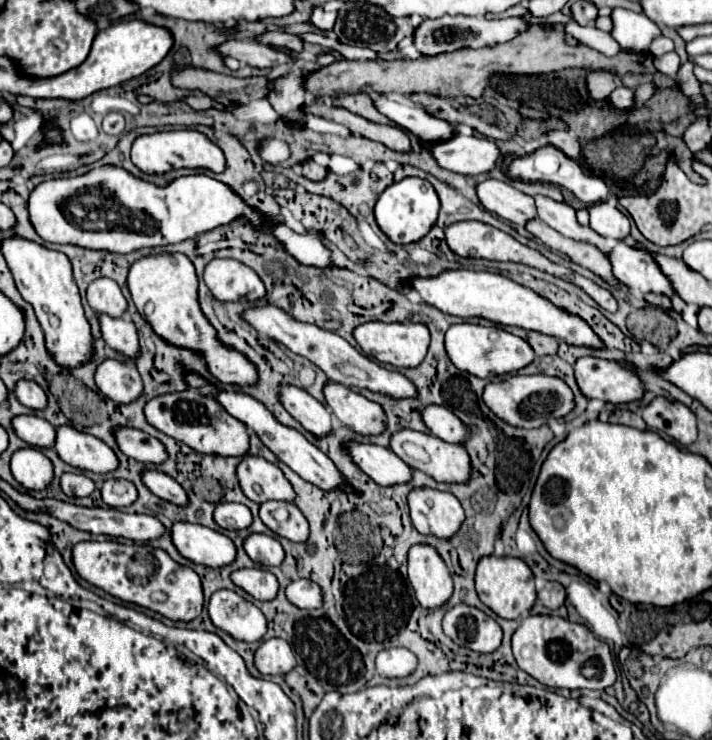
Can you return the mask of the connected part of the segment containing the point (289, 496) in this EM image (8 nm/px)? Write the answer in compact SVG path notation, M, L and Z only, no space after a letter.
M243 457L237 467L237 479L245 497L255 503L265 503L269 499L293 501L295 497L281 469L263 457Z

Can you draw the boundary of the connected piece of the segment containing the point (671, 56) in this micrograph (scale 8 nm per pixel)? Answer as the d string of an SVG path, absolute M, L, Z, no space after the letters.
M675 51L663 55L663 57L655 57L655 67L669 77L677 77L677 69L679 69L679 55Z

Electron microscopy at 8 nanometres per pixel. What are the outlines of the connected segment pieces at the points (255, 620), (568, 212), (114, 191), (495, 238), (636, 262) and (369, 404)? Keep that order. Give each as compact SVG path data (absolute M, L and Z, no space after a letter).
M215 591L209 601L209 617L213 625L229 633L237 641L261 641L267 633L265 615L235 591Z
M535 195L535 211L537 217L541 221L545 221L549 227L553 227L555 231L563 233L565 237L577 239L577 241L587 241L593 243L595 247L599 247L601 251L609 251L605 237L597 235L591 227L581 227L575 219L575 209L571 205L567 205L565 201L555 201L549 199L545 195Z
M103 165L77 177L57 177L39 183L29 195L29 219L43 241L73 243L87 249L131 253L141 247L179 243L235 219L251 219L251 227L269 223L229 185L205 175L183 175L167 187L157 187L123 167Z
M459 221L459 223L453 223L451 227L445 229L445 239L447 239L449 249L451 249L455 255L459 255L459 257L477 257L477 259L491 259L491 261L513 261L513 263L523 263L523 265L541 269L541 271L545 271L545 273L551 273L551 275L555 275L555 277L561 277L561 279L565 279L565 281L575 283L575 285L581 287L589 297L593 297L599 307L603 307L603 309L607 309L607 311L611 311L611 313L617 311L617 301L615 301L615 297L611 295L611 291L599 287L595 281L591 281L591 279L587 279L587 277L583 277L583 275L579 275L579 273L575 273L575 271L571 271L571 269L567 269L567 267L563 267L563 265L557 265L557 263L549 261L549 259L547 259L545 255L541 255L539 251L535 251L535 249L531 249L531 247L527 247L527 245L521 245L517 239L513 239L511 235L507 235L507 233L503 233L503 231L499 231L499 229L491 227L491 225L485 225L485 223L481 223L481 221Z
M619 241L619 245L605 255L611 261L613 277L625 287L641 293L663 293L667 297L675 293L669 279L659 271L657 263L647 251L633 249L629 243Z
M327 381L323 395L335 417L361 435L377 435L385 429L385 413L381 405L365 399L341 383Z

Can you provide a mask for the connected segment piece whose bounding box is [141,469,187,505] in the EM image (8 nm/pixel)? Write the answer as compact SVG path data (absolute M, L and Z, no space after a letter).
M143 469L141 479L147 485L147 489L153 491L157 497L161 497L169 503L175 503L175 505L185 505L187 503L187 493L167 473L161 473L157 469Z

